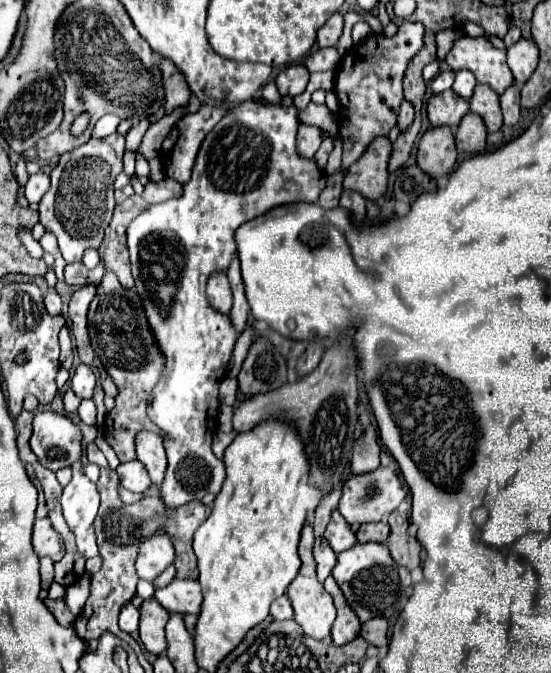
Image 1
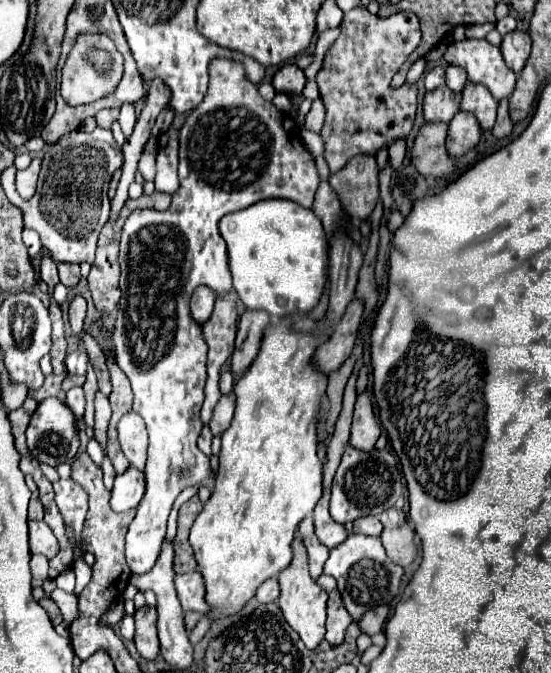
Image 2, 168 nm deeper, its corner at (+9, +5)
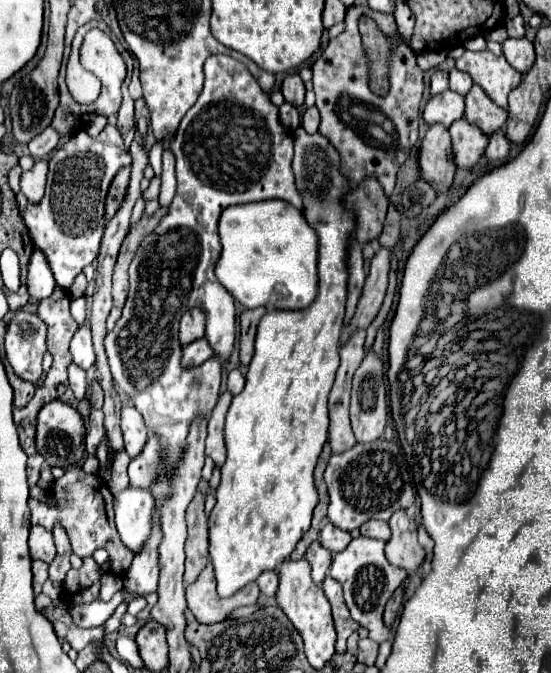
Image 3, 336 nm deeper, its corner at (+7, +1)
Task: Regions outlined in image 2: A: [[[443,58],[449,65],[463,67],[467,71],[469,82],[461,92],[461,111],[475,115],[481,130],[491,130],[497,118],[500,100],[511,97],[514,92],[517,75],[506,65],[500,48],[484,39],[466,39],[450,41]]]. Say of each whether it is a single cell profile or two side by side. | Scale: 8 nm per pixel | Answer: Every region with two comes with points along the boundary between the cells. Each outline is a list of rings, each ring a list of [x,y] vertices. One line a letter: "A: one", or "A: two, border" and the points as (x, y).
A: two, border (469, 82), (480, 82), (483, 84), (498, 102)

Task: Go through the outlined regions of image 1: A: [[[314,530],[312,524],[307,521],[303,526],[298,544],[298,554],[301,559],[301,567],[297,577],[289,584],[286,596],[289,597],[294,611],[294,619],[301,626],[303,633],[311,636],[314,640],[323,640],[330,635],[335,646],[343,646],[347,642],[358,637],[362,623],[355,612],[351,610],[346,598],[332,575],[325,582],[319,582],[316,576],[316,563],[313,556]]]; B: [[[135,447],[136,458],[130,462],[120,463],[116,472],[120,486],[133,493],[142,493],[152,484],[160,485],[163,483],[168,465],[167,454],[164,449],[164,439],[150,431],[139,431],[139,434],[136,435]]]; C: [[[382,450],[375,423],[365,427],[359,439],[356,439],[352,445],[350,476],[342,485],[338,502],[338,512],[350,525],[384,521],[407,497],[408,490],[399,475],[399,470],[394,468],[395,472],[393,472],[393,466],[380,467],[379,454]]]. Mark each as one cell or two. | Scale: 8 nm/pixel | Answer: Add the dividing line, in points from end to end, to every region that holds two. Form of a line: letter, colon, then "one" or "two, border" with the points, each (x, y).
A: two, border (323, 583), (322, 586), (330, 595), (335, 609), (335, 617), (329, 630), (330, 634)
B: two, border (136, 458), (142, 463), (152, 483)
C: two, border (379, 467), (366, 473), (352, 474), (350, 476)

